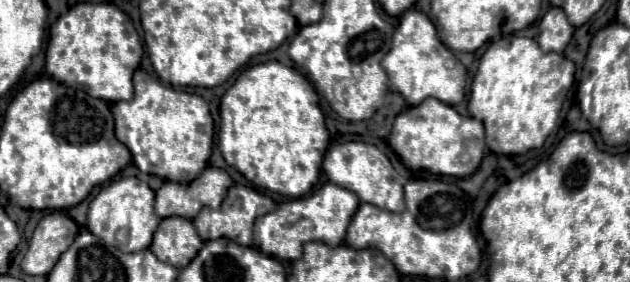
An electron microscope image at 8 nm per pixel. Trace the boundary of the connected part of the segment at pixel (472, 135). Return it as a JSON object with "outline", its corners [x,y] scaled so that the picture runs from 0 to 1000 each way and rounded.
{"outline":[[[675,351],[675,365],[649,379],[630,408],[617,479],[617,514],[637,557],[646,599],[675,599],[690,621],[741,628],[757,606],[770,550],[770,472],[763,429],[732,415],[719,379],[700,365],[697,351]]]}

